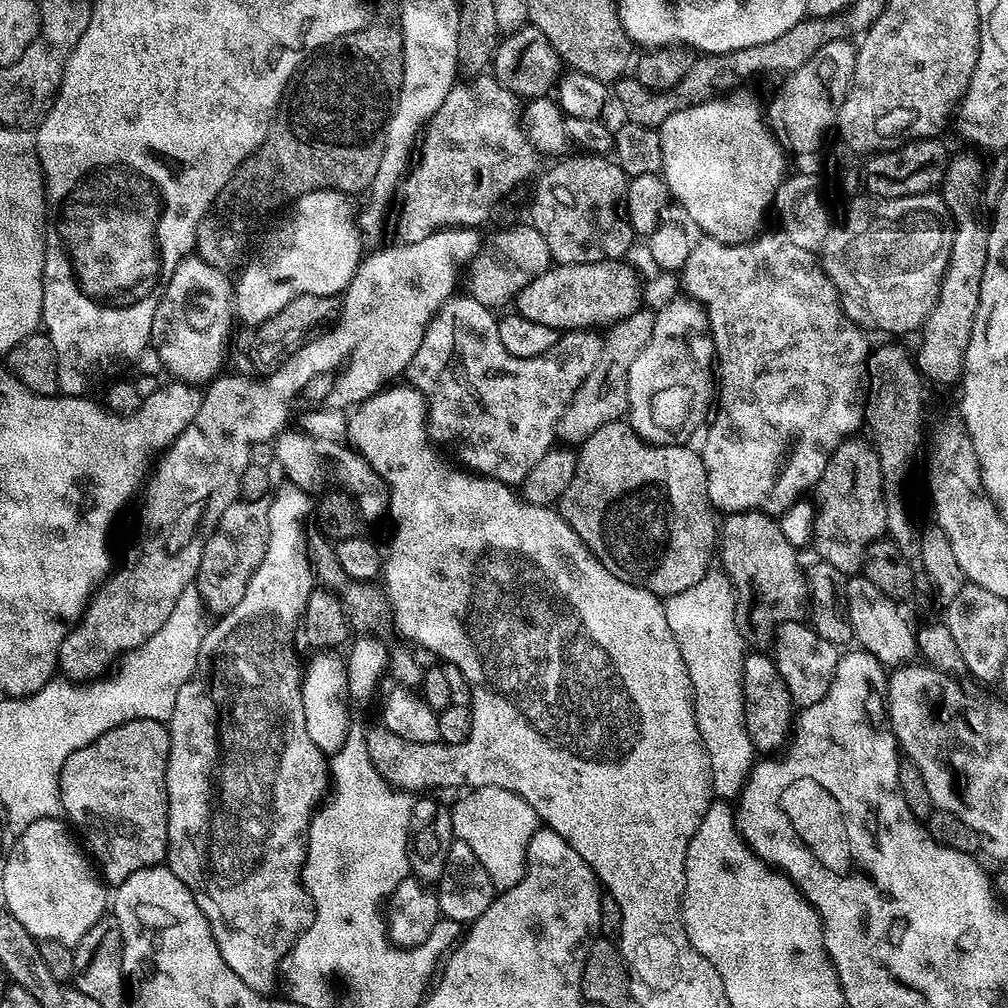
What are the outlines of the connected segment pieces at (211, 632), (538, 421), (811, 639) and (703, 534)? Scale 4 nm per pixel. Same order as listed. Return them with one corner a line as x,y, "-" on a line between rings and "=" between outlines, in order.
277,487
274,495
268,500
268,541
262,554
262,560
258,562
258,566
246,586
246,594
242,594
242,602
238,602
238,606
234,606
234,610
219,617
213,628
211,625
205,631
198,650
196,669
193,670
192,677
178,690
178,698
174,702
174,714
166,724
170,738
168,765
164,771
164,785
168,795
167,867
171,868
174,875
190,890
194,902
198,902
202,914
210,922
214,942
218,946
226,966
230,966
230,970
234,970
234,974
238,974
238,978
242,982
246,982
246,986
250,986
250,990
261,994
271,993
271,988
278,984
278,973
284,955
291,950
296,939
307,930
310,922
314,922
316,907
312,901
312,895
304,888
302,879
304,850
308,823
312,821
316,810
321,807
330,788
329,761
318,746
311,741
310,734
307,733
302,704
302,660
296,657
298,629
302,624
306,602
314,590
312,564
308,559
306,527
304,528
304,515
307,512
309,515
313,511
314,500
308,497
309,493
303,488
287,487
=
454,294
432,315
432,321
426,326
426,334
422,338
422,346
418,346
414,358
408,363
406,380
424,398
427,407
426,427
433,445
439,446
441,449
449,448
461,460
459,463
473,473
509,486
520,486
523,485
526,474
530,474
530,470
534,470
538,458
542,458
547,452
552,451
554,441
557,439
556,423
559,422
566,405
571,402
572,395
576,393
578,386
582,386
586,374
590,374
590,370
594,370
594,362
598,362
598,354
602,354
603,345
604,341
599,331
568,330
557,335
554,346
550,346
550,350
546,350
546,354
538,354
534,358
518,358
514,354
510,354
506,350
506,346
502,346
502,338
498,338
497,313
493,309
482,306
482,302
478,302
470,295
=
787,620
778,630
786,638
777,637
774,642
778,674
782,674
782,682
786,682
786,690
790,690
792,703
800,710
814,706
814,702
822,702
822,698
826,698
834,670
842,655
841,649
820,637
815,628
805,626
807,625
799,620
=
623,419
614,422
606,422
606,426
598,426
590,438
586,438
584,443
579,445
576,452
576,469
574,478
570,478
570,486
558,501
558,511
562,519
582,538
582,542
588,547
589,552
614,578
622,578
622,582
630,582
630,586
644,588
648,592
653,592
656,596
667,598
674,594
682,594
682,590
690,590
694,582
698,582
707,572
710,571
711,560
714,560
714,549
718,544
718,520
715,520
712,503
708,501
708,487
706,486
706,466
702,462
699,451
695,447
688,448
684,444
650,444
640,439
633,430
632,425

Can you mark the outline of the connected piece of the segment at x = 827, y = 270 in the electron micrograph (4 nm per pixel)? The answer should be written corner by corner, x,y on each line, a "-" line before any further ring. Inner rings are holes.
871,194
853,196
847,201
844,221
828,229
818,259
824,273
840,295
842,310
859,328
876,332
912,332
923,328
925,318
938,302
938,290
946,274
952,245
952,216
947,208
928,208
919,196
882,198

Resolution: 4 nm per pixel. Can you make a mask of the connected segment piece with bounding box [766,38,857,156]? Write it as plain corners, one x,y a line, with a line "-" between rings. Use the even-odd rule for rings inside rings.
851,39
826,42
822,50
815,52
785,79
789,80
785,82
784,89
773,98
769,108
767,105
766,119
782,137
789,153
808,156
819,150
828,127
831,129
835,125
836,115
850,90
856,52
857,45

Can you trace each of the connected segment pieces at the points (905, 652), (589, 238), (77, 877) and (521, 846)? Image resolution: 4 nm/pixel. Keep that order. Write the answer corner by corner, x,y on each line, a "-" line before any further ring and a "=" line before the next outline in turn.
862,574
851,575
845,587
846,605
855,643
863,651
874,654
887,669
895,670
911,663
918,652
916,632
900,612
899,603
888,598
874,582
870,582
=
604,154
565,155
557,159
553,168
539,173
532,192
532,216
530,222
546,242
556,264
589,264
603,260
618,260
627,257
632,248
634,233
624,213
624,195
628,189
628,175
616,165
615,159
=
59,817
36,819
24,826
13,844
2,868
2,894
7,913
20,922
37,941
62,942
75,947
86,934
86,930
105,915
108,906
108,893
97,876
91,861
82,851
81,845
70,836
71,831
=
493,784
468,790
456,805
451,805
450,811
453,837
466,842
478,854
478,862
486,866
492,885
498,890
518,886
528,866
530,838
538,832
536,811
518,794

